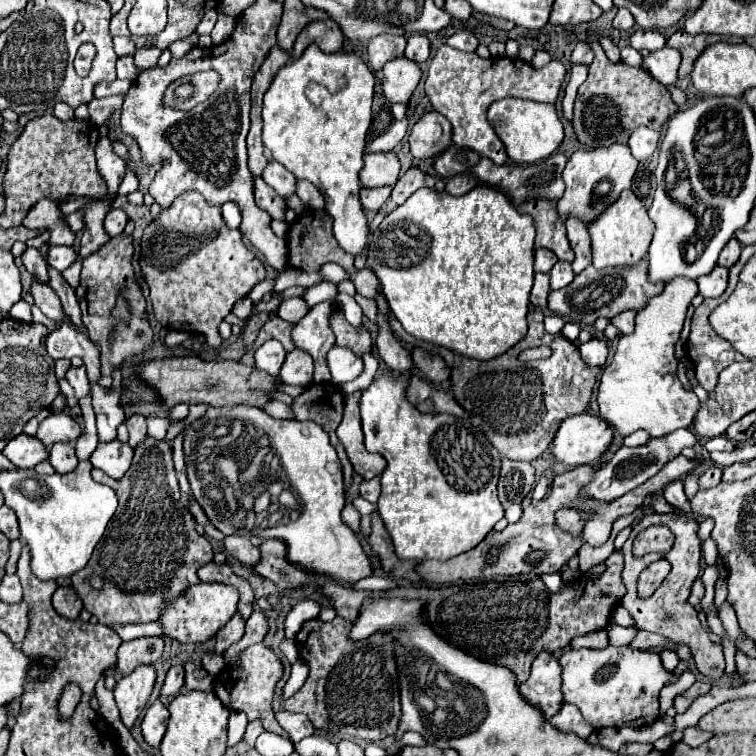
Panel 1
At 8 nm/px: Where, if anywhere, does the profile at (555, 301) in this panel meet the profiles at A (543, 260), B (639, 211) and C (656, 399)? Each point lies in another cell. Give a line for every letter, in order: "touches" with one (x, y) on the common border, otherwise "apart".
A: apart
B: touches (616, 265)
C: touches (651, 297)

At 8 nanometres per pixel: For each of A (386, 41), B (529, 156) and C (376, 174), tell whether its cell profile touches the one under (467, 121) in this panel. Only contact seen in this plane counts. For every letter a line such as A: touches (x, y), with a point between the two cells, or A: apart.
A: apart
B: touches (493, 128)
C: apart

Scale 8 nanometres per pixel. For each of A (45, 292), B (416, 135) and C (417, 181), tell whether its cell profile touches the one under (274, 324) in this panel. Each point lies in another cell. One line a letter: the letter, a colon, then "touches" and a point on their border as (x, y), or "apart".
A: apart
B: apart
C: apart

